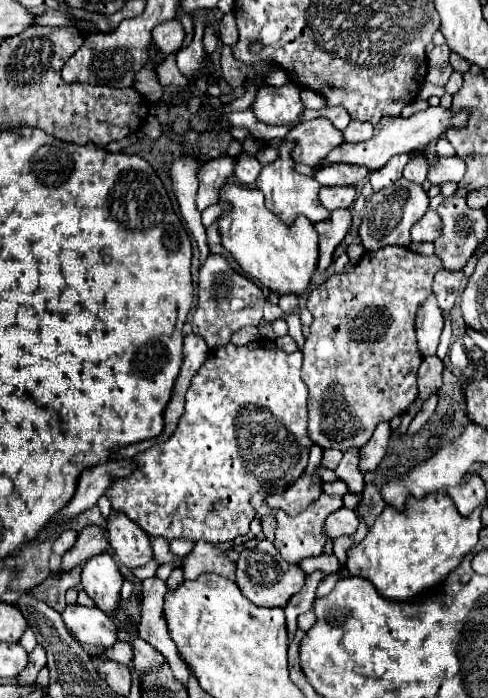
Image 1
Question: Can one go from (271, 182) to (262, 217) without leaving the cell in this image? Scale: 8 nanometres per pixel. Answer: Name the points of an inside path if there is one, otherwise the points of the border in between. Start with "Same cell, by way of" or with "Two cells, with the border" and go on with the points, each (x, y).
Two cells, with the border (254, 186), (263, 192), (266, 206), (286, 224), (292, 225), (295, 219), (301, 215), (306, 216), (313, 223)

